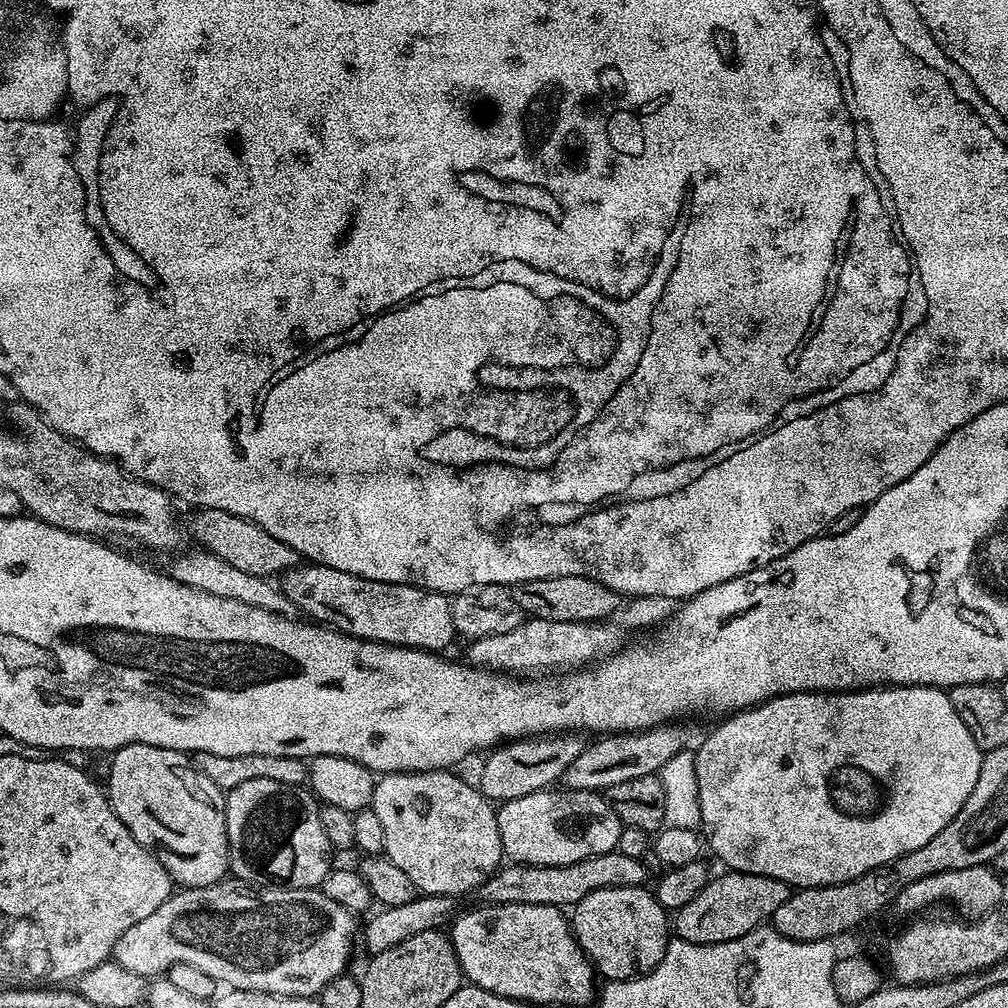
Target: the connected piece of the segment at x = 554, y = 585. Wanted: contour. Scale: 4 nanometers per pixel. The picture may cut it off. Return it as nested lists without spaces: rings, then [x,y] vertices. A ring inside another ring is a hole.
[[[559,576],[558,578],[538,578],[537,580],[527,580],[526,582],[518,582],[517,584],[511,585],[512,597],[514,602],[518,602],[518,606],[522,606],[525,617],[531,618],[533,620],[545,620],[546,622],[574,622],[577,620],[579,624],[586,624],[589,622],[602,622],[608,617],[611,617],[613,612],[617,612],[622,603],[622,597],[620,593],[610,590],[610,586],[602,586],[602,582],[597,580],[591,580],[585,576]]]

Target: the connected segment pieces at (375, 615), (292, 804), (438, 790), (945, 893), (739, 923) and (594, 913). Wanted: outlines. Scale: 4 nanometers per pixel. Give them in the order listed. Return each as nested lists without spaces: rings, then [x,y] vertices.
[[[311,562],[301,563],[283,573],[282,587],[286,598],[294,602],[297,613],[303,614],[309,621],[334,628],[346,636],[357,636],[360,640],[379,640],[382,644],[393,644],[399,648],[420,648],[423,652],[440,654],[456,636],[456,627],[452,624],[452,605],[443,592],[430,592],[427,588],[416,588],[412,584],[374,582],[370,578],[346,574],[346,570],[334,570],[330,566]]]
[[[254,778],[254,782],[242,782],[242,786],[227,793],[224,813],[228,831],[228,862],[231,875],[237,881],[252,886],[290,888],[320,888],[323,885],[334,864],[333,853],[322,830],[320,804],[311,791],[300,786],[274,782],[270,778]]]
[[[452,770],[390,772],[381,775],[374,786],[370,806],[382,821],[386,837],[383,855],[394,862],[394,866],[398,866],[398,870],[402,870],[406,878],[410,878],[417,893],[426,896],[460,898],[463,897],[463,892],[475,893],[501,867],[505,859],[493,801],[487,800],[475,783],[467,784],[454,773]]]
[[[991,867],[963,868],[962,870],[946,870],[942,874],[930,874],[930,878],[921,878],[919,882],[910,882],[910,886],[900,889],[896,899],[895,911],[900,911],[904,918],[912,918],[917,914],[927,913],[935,904],[949,900],[964,918],[983,918],[995,913],[996,908],[1004,900],[1006,886],[999,875]]]
[[[725,871],[725,876],[709,879],[708,885],[674,916],[674,932],[679,939],[695,944],[717,944],[742,938],[750,930],[771,921],[774,910],[786,902],[790,885],[778,878],[755,876],[749,872]]]
[[[618,886],[594,890],[594,894],[586,894],[586,898],[571,909],[570,923],[578,946],[605,981],[643,976],[645,972],[654,970],[666,954],[670,916],[656,901],[655,895],[646,889],[644,886]]]

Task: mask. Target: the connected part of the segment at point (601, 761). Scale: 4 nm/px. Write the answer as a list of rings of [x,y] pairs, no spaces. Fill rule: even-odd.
[[[661,726],[643,732],[629,734],[604,734],[591,744],[585,743],[582,754],[570,766],[566,766],[562,784],[570,792],[603,793],[610,786],[618,786],[618,782],[627,782],[629,778],[655,776],[674,754],[685,751],[688,736],[680,726]]]

